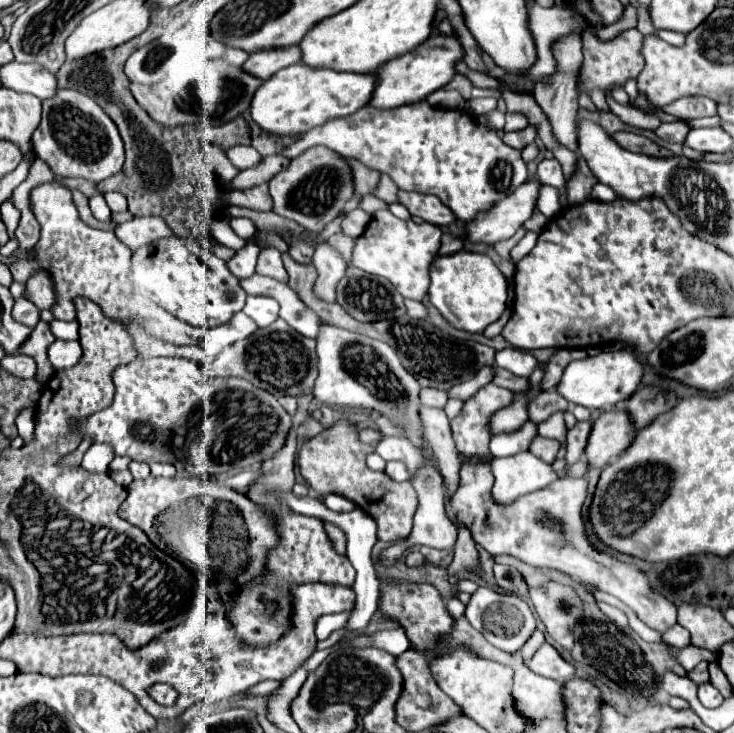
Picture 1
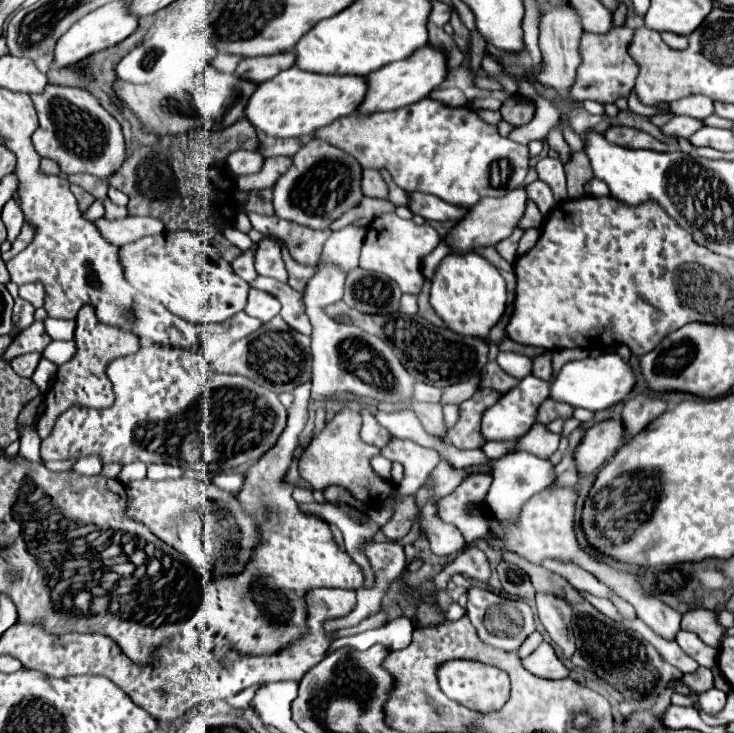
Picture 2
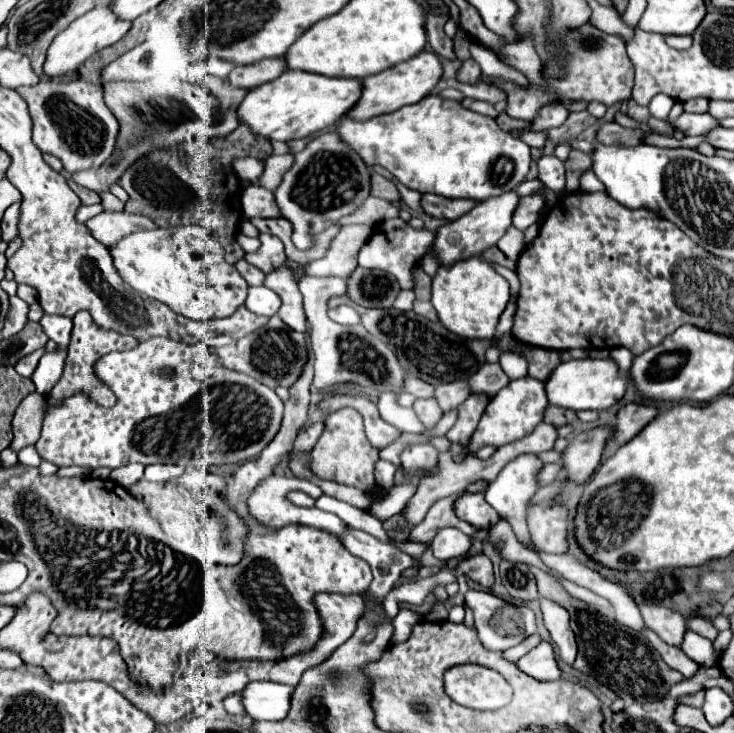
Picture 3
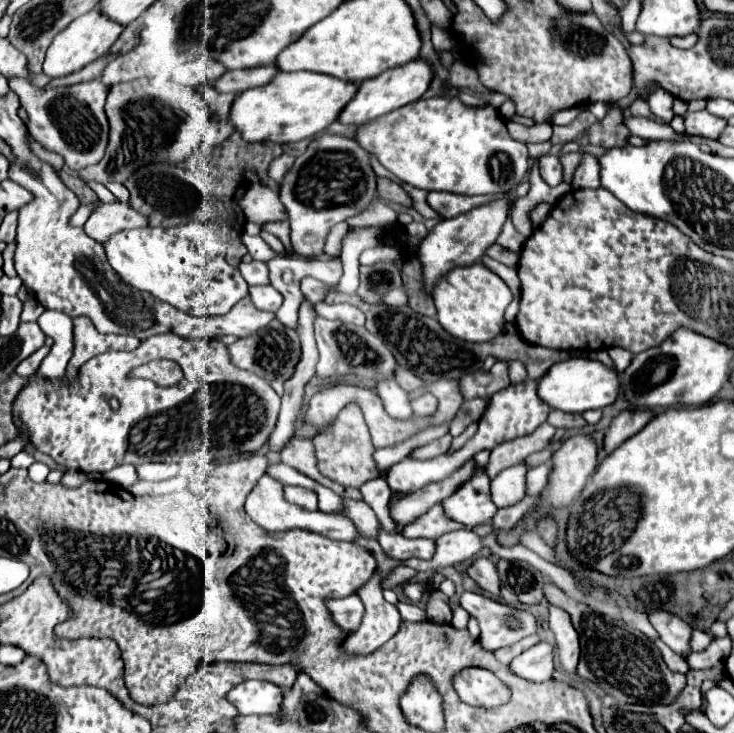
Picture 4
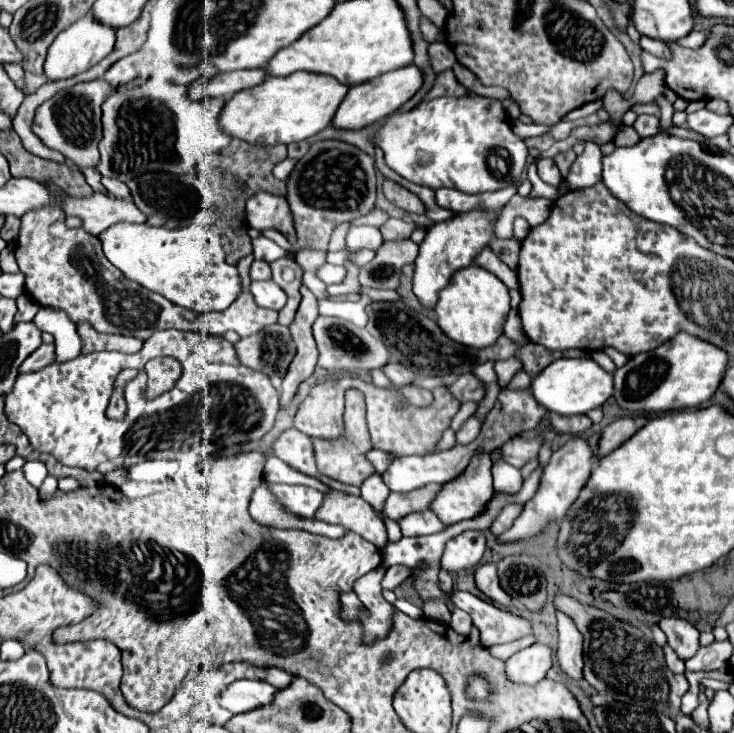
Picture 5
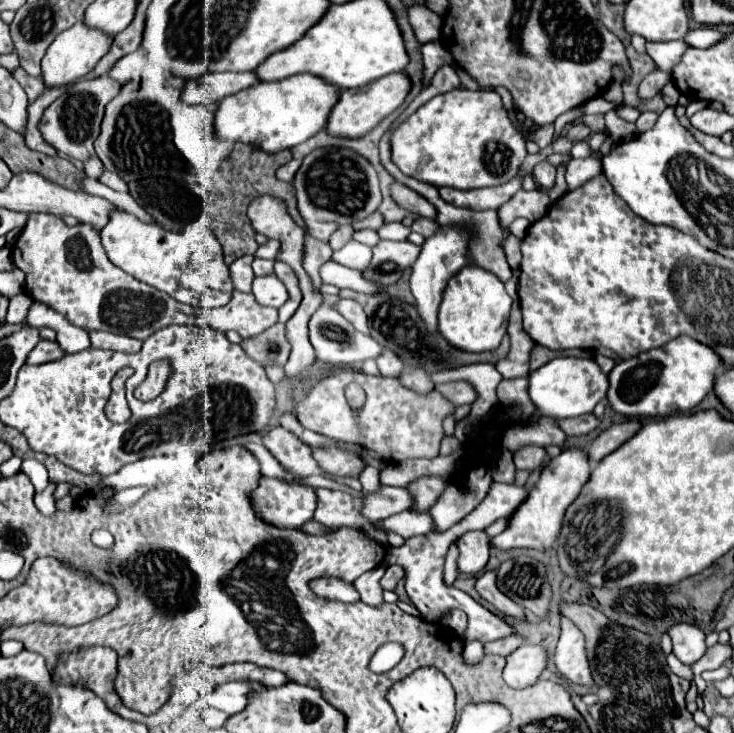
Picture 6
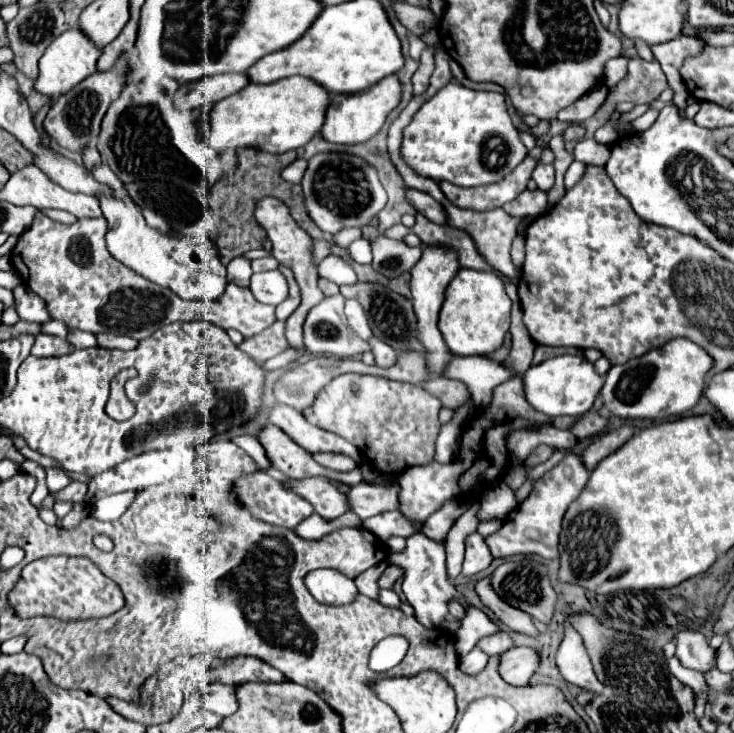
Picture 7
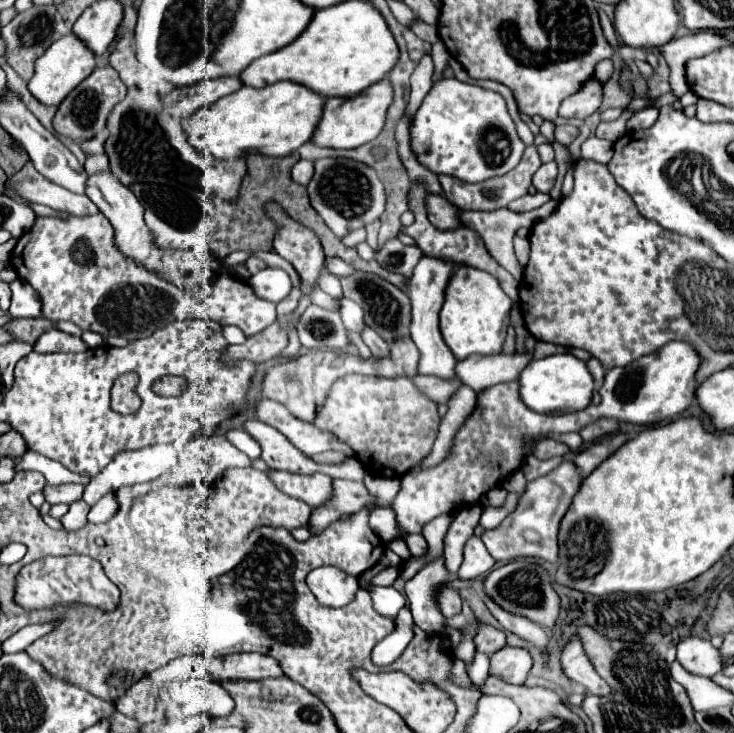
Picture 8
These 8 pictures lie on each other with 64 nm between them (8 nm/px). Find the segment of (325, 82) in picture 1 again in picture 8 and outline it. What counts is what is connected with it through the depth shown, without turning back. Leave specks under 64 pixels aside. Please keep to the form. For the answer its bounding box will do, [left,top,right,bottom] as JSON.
[188,80,324,160]

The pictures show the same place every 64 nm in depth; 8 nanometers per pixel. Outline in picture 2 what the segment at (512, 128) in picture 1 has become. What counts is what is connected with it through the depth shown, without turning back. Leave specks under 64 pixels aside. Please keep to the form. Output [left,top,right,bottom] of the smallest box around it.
[500,98,534,128]

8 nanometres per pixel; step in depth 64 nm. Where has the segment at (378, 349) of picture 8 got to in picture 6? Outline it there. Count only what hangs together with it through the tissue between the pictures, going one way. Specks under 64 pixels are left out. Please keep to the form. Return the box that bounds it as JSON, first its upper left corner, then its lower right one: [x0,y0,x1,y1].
[376,352,404,378]

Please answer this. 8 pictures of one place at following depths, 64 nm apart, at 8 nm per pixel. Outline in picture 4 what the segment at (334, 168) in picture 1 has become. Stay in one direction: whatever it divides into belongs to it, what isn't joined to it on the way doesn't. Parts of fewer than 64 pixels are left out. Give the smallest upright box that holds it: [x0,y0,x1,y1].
[278,134,376,258]

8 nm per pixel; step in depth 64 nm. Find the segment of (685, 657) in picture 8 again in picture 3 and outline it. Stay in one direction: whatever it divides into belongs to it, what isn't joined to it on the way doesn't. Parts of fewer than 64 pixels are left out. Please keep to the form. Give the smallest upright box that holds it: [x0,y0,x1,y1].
[638,604,686,646]

